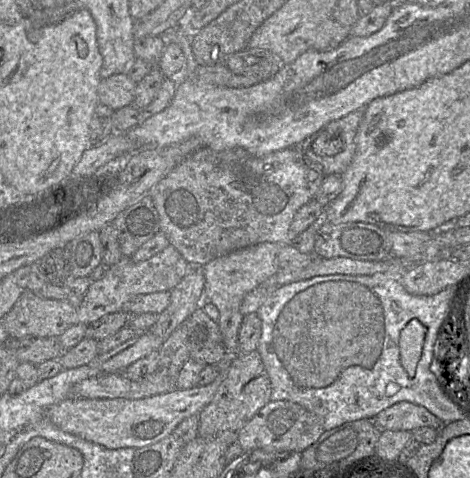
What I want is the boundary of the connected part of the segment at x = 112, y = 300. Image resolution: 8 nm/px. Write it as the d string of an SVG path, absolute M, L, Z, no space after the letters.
M172 245L143 262L123 258L110 267L105 276L92 282L77 310L77 322L90 325L102 317L122 311L124 304L137 295L171 292L189 271L189 263Z

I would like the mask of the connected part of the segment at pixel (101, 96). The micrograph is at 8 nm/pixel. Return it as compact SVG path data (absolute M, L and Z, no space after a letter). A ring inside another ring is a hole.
M114 74L101 79L98 86L98 102L113 111L132 105L136 83L127 74Z

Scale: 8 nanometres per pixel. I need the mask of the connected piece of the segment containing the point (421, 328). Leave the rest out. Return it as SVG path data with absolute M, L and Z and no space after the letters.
M412 319L400 333L399 350L403 368L409 376L416 373L422 356L426 337L426 327L417 319Z

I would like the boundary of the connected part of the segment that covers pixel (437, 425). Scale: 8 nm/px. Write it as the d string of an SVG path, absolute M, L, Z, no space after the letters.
M401 401L384 409L373 420L381 431L413 431L419 427L440 429L443 425L425 407L408 401Z

